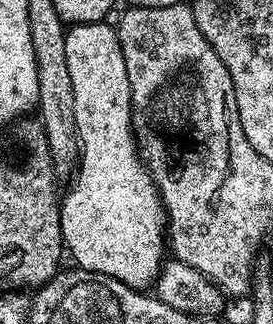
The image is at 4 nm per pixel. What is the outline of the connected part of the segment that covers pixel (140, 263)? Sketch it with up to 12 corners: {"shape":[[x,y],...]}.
{"shape":[[108,21],[65,47],[81,157],[60,199],[80,269],[145,292],[167,219]]}

